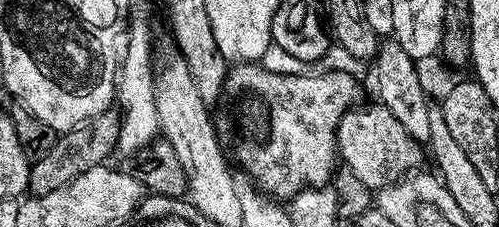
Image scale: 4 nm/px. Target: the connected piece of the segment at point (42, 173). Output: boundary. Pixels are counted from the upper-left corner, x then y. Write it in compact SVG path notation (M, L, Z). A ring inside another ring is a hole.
M113 110L100 112L97 116L92 116L90 120L71 129L70 132L60 133L55 146L51 146L47 154L38 156L32 161L28 191L34 196L49 194L51 190L59 190L59 186L67 186L67 182L79 178L79 174L87 174L87 170L102 167L108 161L105 159L112 152L118 151L121 116L115 112Z

